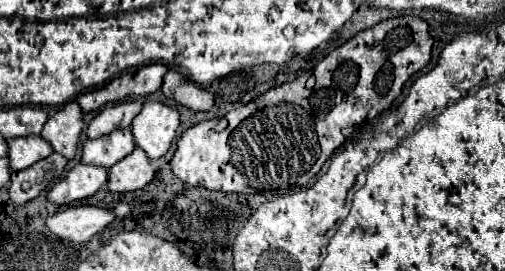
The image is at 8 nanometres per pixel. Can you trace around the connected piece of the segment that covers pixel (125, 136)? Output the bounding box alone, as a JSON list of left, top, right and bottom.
[82,128,136,168]

